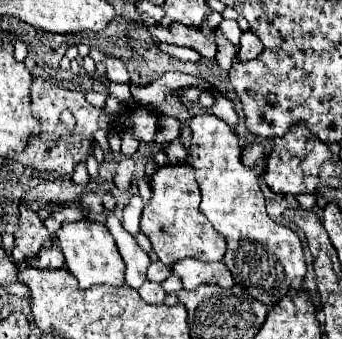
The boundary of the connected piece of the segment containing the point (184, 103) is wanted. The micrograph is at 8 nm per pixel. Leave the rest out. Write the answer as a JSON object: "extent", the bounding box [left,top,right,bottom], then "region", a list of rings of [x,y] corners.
{"extent":[129,71,238,127],"region":[[[170,71],[164,73],[158,81],[140,87],[136,83],[129,82],[130,93],[136,101],[144,101],[146,105],[156,105],[156,109],[166,115],[166,117],[176,117],[182,123],[188,123],[194,115],[202,115],[202,113],[212,113],[220,119],[224,119],[224,123],[228,123],[230,127],[234,127],[238,123],[238,115],[234,111],[234,105],[230,99],[226,99],[216,87],[212,87],[208,81],[200,79],[200,77],[192,77],[186,73],[178,73],[178,71]]]}

